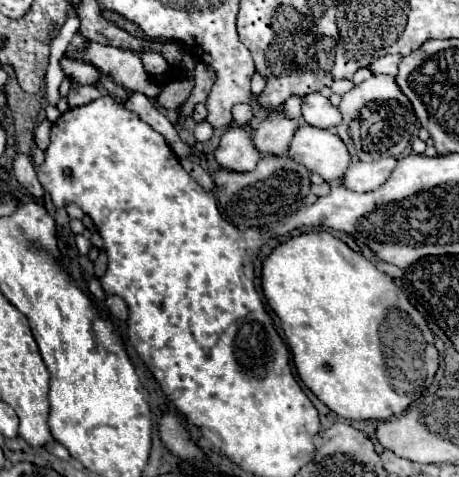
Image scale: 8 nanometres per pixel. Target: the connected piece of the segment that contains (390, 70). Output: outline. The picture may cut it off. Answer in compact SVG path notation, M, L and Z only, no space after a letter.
M384 55L384 57L376 59L376 63L372 63L372 65L370 65L370 69L372 69L374 73L386 73L386 75L396 75L400 59L404 59L404 57L402 57L402 55Z

